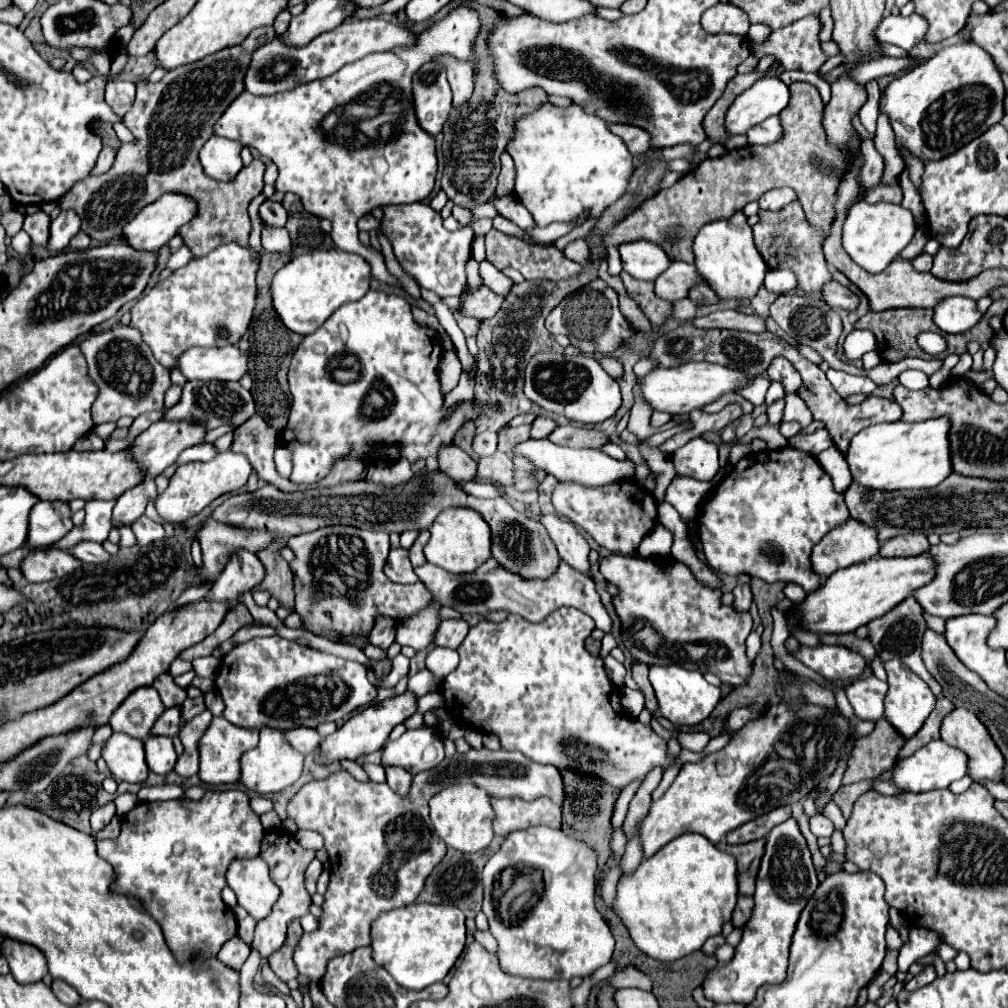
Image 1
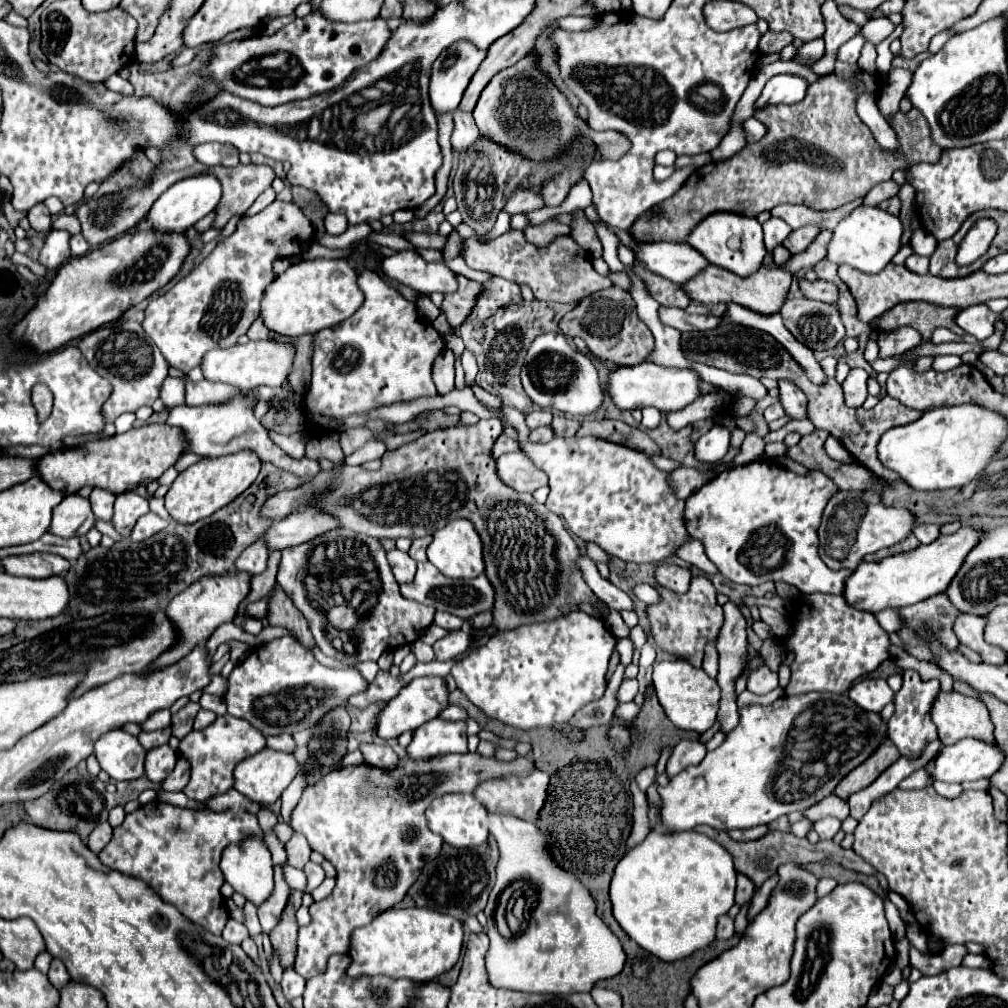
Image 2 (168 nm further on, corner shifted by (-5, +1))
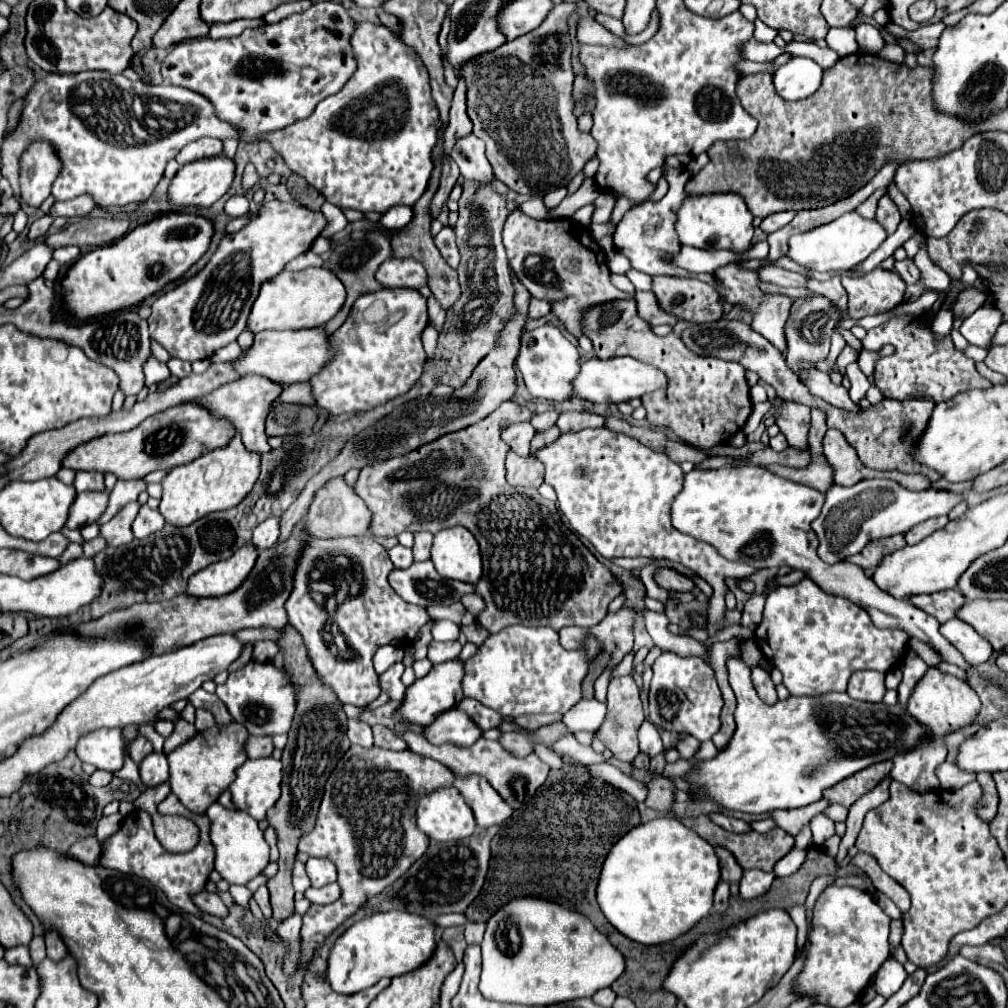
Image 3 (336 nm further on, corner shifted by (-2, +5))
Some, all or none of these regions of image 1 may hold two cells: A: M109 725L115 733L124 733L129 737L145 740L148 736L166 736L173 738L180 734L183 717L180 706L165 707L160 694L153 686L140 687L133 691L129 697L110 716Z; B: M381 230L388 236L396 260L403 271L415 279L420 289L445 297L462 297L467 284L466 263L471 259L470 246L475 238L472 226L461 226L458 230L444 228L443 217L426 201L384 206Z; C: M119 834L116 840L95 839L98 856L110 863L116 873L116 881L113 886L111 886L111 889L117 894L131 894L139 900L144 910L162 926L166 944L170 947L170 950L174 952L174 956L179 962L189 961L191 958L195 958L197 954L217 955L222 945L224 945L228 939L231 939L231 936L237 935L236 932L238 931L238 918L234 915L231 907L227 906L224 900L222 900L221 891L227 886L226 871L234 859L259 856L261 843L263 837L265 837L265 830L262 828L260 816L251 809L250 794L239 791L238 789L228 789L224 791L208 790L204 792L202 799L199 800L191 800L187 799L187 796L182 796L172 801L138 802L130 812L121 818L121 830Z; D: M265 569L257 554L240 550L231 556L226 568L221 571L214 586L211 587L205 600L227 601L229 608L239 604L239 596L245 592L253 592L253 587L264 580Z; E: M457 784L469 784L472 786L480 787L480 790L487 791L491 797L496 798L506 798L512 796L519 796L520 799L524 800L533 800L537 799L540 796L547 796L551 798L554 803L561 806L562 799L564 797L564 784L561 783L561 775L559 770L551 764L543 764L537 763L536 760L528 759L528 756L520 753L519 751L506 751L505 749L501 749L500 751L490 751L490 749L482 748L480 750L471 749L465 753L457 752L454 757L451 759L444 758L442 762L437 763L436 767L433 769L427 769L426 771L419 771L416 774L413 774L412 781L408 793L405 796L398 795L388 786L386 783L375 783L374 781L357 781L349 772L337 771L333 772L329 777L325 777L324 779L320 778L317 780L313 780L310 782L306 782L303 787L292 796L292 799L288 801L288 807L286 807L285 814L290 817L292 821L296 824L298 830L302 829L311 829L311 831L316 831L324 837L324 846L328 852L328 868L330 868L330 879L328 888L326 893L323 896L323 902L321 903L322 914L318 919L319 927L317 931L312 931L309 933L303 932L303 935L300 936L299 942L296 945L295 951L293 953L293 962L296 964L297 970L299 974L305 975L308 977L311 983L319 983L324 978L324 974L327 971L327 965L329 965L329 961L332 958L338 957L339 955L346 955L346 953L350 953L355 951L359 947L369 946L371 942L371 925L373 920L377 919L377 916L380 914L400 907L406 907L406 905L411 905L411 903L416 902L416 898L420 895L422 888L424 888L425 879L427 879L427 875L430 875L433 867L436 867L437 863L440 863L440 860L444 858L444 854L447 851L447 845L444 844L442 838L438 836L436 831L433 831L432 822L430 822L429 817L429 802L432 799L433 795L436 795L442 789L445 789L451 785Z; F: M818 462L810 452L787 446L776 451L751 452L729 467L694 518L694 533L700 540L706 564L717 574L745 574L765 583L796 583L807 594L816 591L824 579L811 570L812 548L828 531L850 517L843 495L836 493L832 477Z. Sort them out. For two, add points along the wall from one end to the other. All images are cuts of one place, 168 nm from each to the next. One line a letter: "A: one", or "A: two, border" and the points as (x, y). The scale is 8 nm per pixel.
A: two, border (167, 708), (151, 726), (150, 735)
B: one
C: one
D: one
E: one
F: one

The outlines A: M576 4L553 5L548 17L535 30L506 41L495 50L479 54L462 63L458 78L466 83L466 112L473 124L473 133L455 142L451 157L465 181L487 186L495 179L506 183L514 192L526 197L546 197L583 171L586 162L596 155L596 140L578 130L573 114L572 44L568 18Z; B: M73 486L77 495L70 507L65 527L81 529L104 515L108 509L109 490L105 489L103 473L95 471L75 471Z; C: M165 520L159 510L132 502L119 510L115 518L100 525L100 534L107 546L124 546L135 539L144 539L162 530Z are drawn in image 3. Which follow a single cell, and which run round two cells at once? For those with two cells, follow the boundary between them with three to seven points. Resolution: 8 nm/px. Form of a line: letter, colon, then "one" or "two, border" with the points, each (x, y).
A: two, border (473, 132), (483, 141), (485, 157), (492, 167), (496, 178)
B: two, border (104, 489), (97, 491), (87, 490), (77, 493)
C: two, border (141, 506), (131, 523), (131, 529), (135, 538)

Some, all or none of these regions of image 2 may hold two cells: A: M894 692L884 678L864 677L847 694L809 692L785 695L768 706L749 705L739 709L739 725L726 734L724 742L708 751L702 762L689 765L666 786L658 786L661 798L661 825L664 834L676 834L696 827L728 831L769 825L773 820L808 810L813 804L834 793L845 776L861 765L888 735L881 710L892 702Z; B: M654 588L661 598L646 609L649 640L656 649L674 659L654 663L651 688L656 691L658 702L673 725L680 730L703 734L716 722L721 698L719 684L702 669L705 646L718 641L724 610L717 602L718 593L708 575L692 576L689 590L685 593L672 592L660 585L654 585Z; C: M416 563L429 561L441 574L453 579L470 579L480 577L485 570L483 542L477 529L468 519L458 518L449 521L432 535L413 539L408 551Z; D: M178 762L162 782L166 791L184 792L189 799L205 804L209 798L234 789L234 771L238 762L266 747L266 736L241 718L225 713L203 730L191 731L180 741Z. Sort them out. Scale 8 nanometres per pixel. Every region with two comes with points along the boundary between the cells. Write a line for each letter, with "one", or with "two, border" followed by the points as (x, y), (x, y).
A: two, border (847, 694), (862, 709), (879, 713)
B: two, border (674, 659), (684, 659), (701, 669)
C: two, border (432, 535), (425, 549), (428, 560)
D: two, border (179, 758), (182, 756), (189, 763), (189, 779), (182, 790)

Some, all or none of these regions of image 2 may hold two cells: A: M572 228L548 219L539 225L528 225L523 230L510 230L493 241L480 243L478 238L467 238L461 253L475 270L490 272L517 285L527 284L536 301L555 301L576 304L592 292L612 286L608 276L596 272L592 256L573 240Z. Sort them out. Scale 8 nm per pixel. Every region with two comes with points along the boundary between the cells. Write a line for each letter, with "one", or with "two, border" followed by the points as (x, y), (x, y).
A: two, border (522, 230), (522, 234), (531, 243), (540, 246), (547, 245), (562, 235), (570, 236)

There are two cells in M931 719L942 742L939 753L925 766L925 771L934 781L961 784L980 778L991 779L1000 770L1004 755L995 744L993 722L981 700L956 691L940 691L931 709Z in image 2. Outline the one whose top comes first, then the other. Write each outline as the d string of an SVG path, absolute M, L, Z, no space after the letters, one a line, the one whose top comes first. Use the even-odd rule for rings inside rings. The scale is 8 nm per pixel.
M940 691L931 709L931 719L942 745L953 745L965 738L989 745L996 743L989 711L977 698Z
M965 738L953 745L942 745L939 753L927 762L925 771L934 781L959 783L975 781L980 778L991 779L1000 770L1004 755L996 744L989 745L981 740Z

